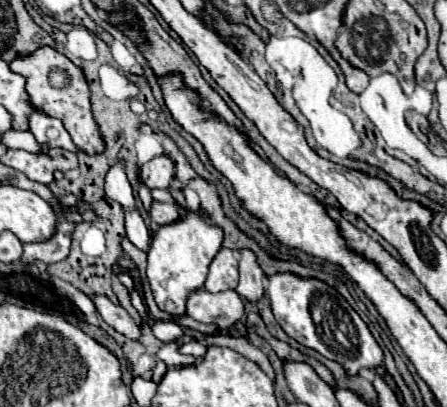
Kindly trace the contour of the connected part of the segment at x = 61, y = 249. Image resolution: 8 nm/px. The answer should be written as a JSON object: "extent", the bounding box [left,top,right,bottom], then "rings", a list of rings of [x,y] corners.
{"extent":[22,222,74,266],"rings":[[[58,222],[56,234],[48,242],[38,242],[38,244],[24,244],[22,250],[22,264],[32,266],[36,262],[44,264],[56,264],[64,260],[70,252],[70,234],[74,232],[74,224],[70,222]]]}

